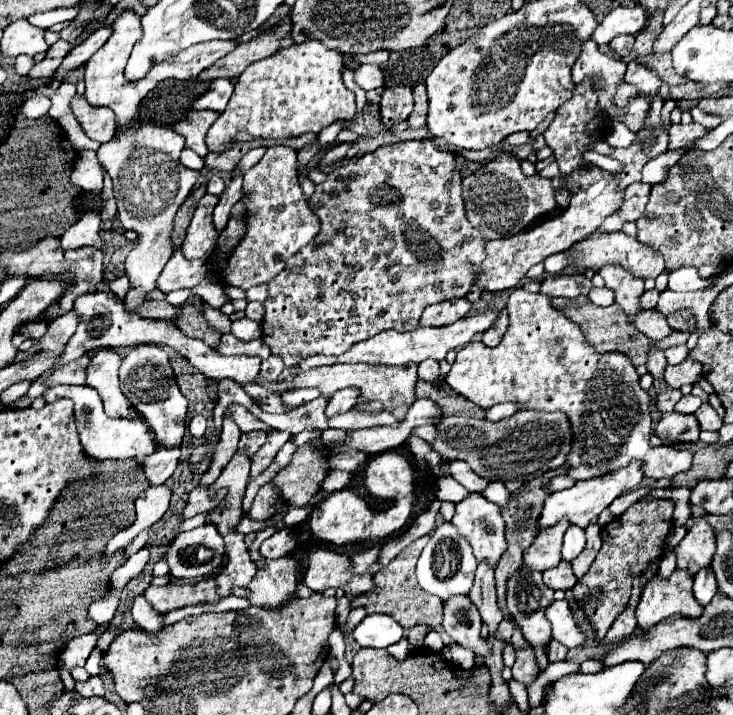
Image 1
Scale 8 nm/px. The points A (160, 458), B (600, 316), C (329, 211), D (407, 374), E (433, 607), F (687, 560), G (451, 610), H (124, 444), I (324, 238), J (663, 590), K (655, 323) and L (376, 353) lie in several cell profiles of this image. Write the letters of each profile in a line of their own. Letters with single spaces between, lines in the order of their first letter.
A
B
C I
D
E
F
G
H
J
K
L

